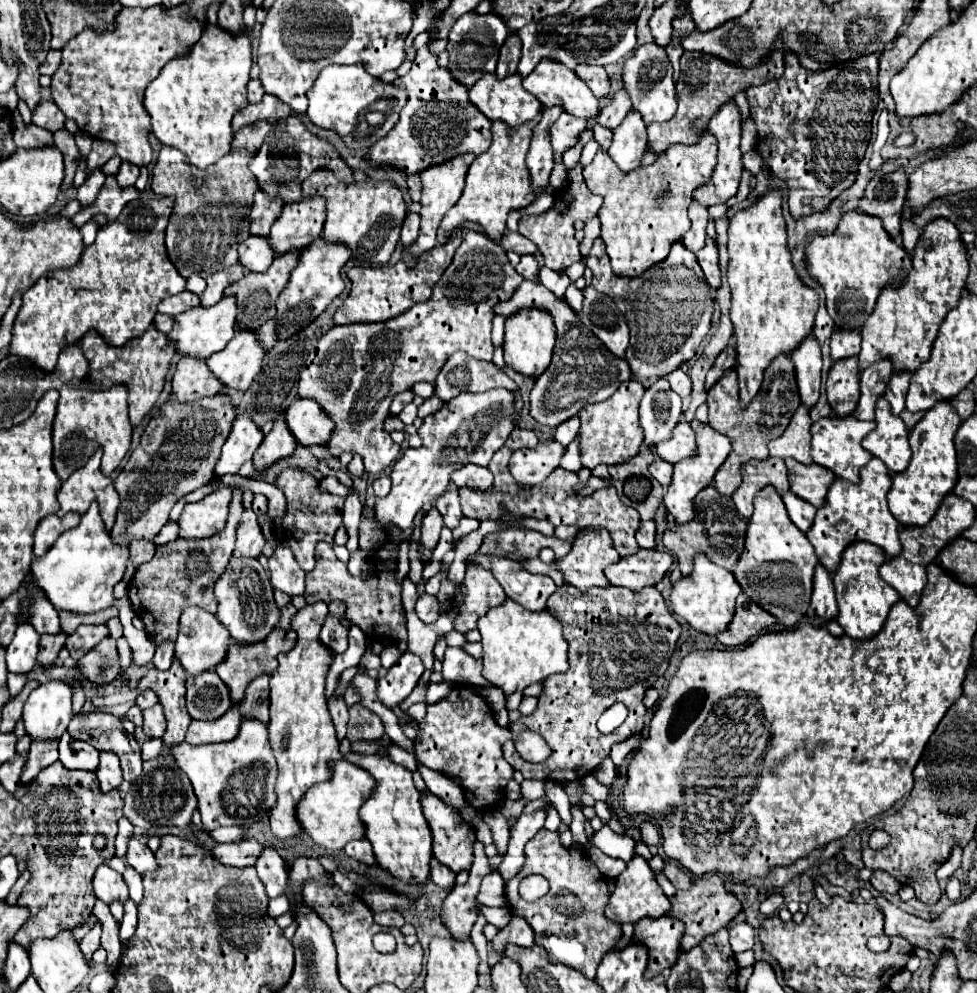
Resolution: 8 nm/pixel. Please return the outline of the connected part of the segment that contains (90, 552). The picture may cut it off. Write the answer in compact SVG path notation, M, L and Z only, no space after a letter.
M90 506L88 512L80 518L80 524L66 534L62 534L54 546L36 558L32 562L32 584L42 590L42 594L50 600L56 612L76 612L76 614L90 614L104 608L118 606L120 608L120 620L124 626L124 638L132 648L132 662L134 666L146 666L150 664L156 644L146 638L142 630L136 630L132 626L134 610L130 606L130 600L116 600L112 594L112 588L122 580L126 570L126 546L118 546L112 542L110 534L102 526L102 518L98 514L98 506Z

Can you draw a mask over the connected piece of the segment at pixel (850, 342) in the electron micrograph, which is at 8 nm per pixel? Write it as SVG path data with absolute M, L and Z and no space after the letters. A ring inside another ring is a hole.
M838 330L830 340L830 356L832 360L842 360L860 354L860 338L858 330Z

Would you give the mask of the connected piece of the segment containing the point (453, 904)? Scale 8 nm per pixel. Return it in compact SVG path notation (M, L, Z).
M476 842L474 846L474 862L469 870L469 880L464 886L454 886L454 890L450 890L444 906L442 906L442 920L448 926L450 934L454 938L466 940L476 916L478 916L478 908L476 908L476 894L480 888L482 878L490 872L488 868L488 857L484 852L484 844Z

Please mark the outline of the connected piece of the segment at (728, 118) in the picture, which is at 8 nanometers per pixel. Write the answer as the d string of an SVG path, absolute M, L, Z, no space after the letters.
M726 102L726 106L722 106L722 110L718 110L718 114L714 114L714 118L710 120L710 134L716 136L718 140L718 164L714 168L712 174L712 182L702 186L702 190L694 192L694 200L700 202L702 206L714 206L714 204L724 204L728 198L736 196L738 186L740 186L740 178L742 178L742 152L740 152L740 138L742 138L742 122L740 122L740 114L734 102Z

